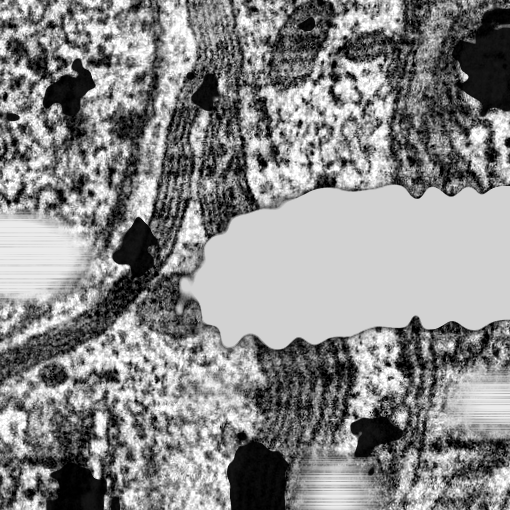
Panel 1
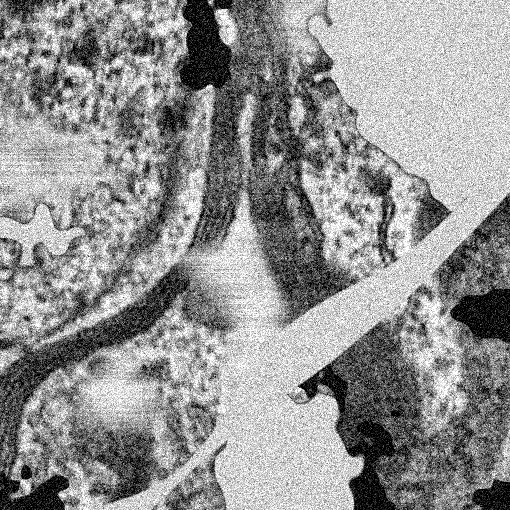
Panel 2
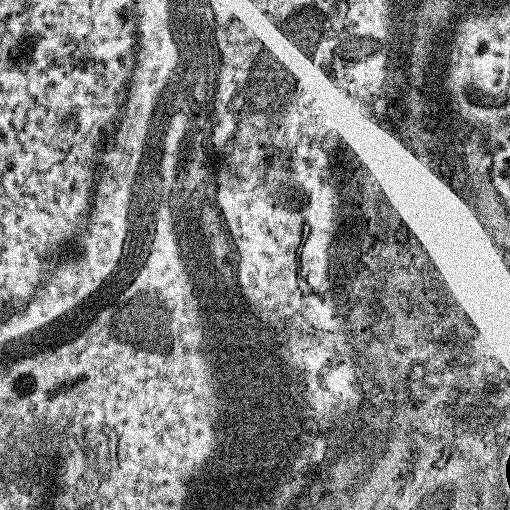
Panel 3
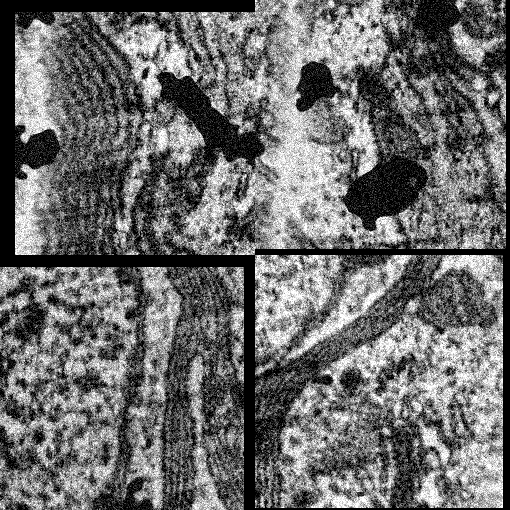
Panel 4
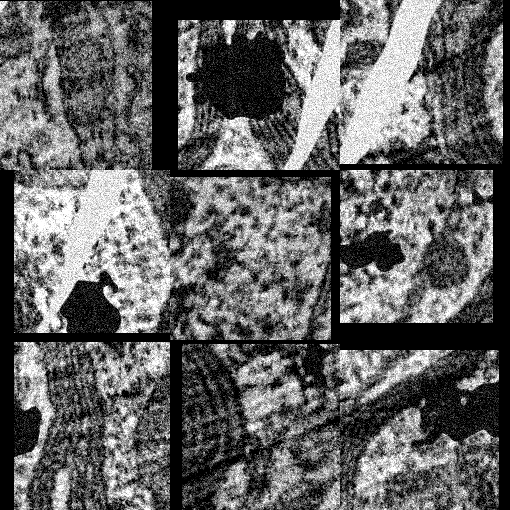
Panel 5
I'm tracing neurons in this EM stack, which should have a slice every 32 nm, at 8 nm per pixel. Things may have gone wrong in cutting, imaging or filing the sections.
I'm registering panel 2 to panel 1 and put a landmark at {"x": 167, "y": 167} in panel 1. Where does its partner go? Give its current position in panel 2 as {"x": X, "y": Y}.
{"x": 217, "y": 162}

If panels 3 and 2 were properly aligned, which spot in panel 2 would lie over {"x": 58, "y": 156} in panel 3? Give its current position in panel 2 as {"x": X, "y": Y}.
{"x": 129, "y": 142}

